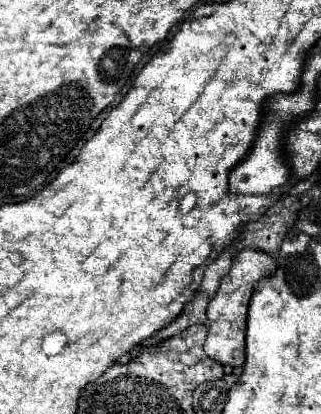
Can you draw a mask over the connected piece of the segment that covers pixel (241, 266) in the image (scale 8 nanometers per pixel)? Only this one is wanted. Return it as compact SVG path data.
M243 250L239 254L235 254L233 264L229 274L225 274L221 278L221 286L215 294L215 298L209 302L207 306L207 340L205 340L205 352L209 358L221 362L221 364L229 364L229 366L243 366L245 362L245 324L247 324L247 306L249 306L249 298L253 292L253 284L265 276L269 276L271 272L275 272L275 258L263 250Z

